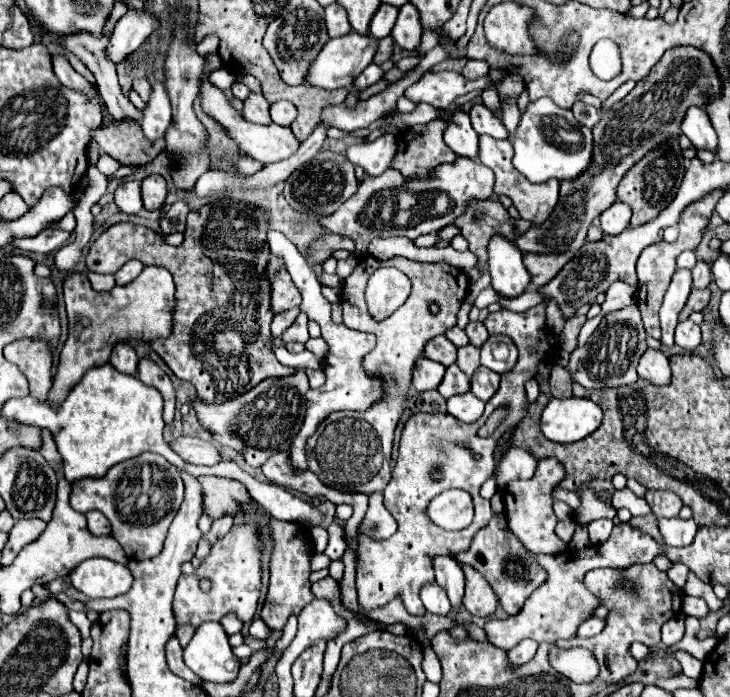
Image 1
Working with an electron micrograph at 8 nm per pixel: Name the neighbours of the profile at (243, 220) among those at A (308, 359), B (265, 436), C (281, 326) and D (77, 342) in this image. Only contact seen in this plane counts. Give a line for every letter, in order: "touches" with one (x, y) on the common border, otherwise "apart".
A: touches (279, 361)
B: touches (245, 392)
C: touches (270, 327)
D: touches (174, 298)

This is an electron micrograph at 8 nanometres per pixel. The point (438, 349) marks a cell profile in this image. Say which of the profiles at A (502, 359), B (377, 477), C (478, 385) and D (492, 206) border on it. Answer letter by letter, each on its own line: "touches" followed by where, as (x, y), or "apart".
A: apart
B: touches (429, 340)
C: apart
D: apart

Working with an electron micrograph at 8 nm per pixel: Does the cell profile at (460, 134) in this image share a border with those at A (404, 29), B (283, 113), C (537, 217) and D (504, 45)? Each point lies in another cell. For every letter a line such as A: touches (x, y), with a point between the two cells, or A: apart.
A: apart
B: apart
C: touches (477, 146)
D: apart

